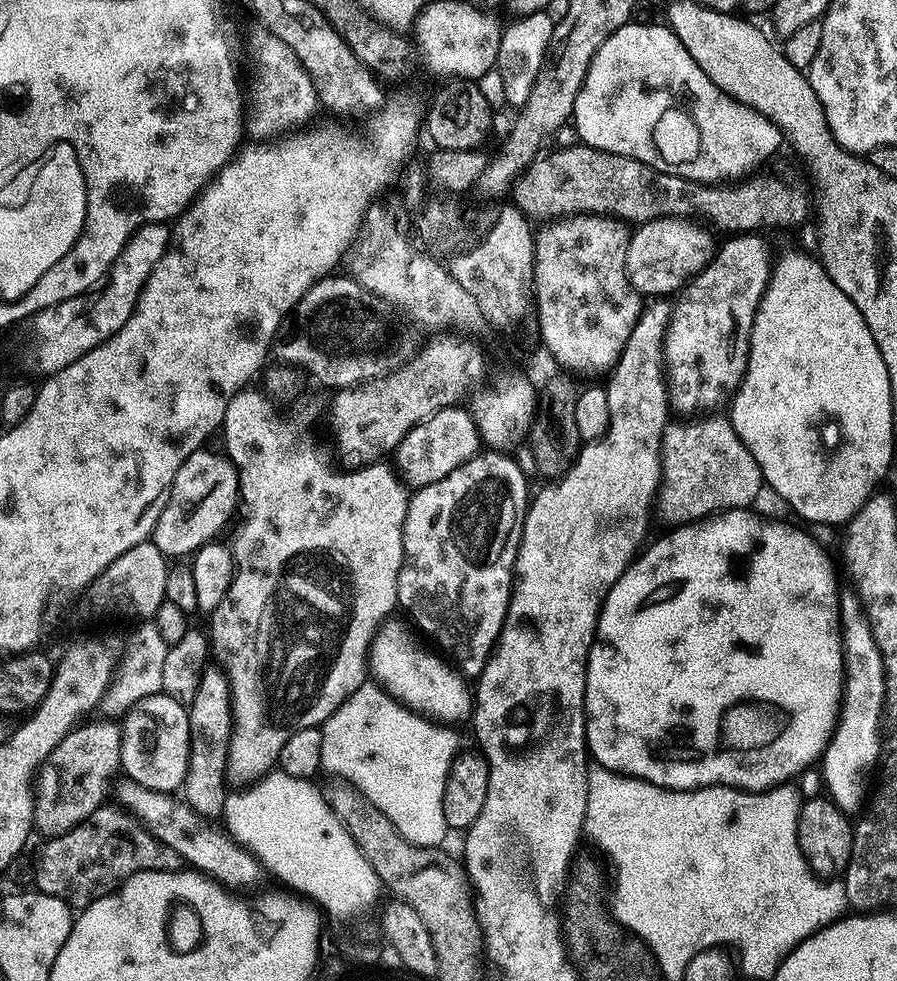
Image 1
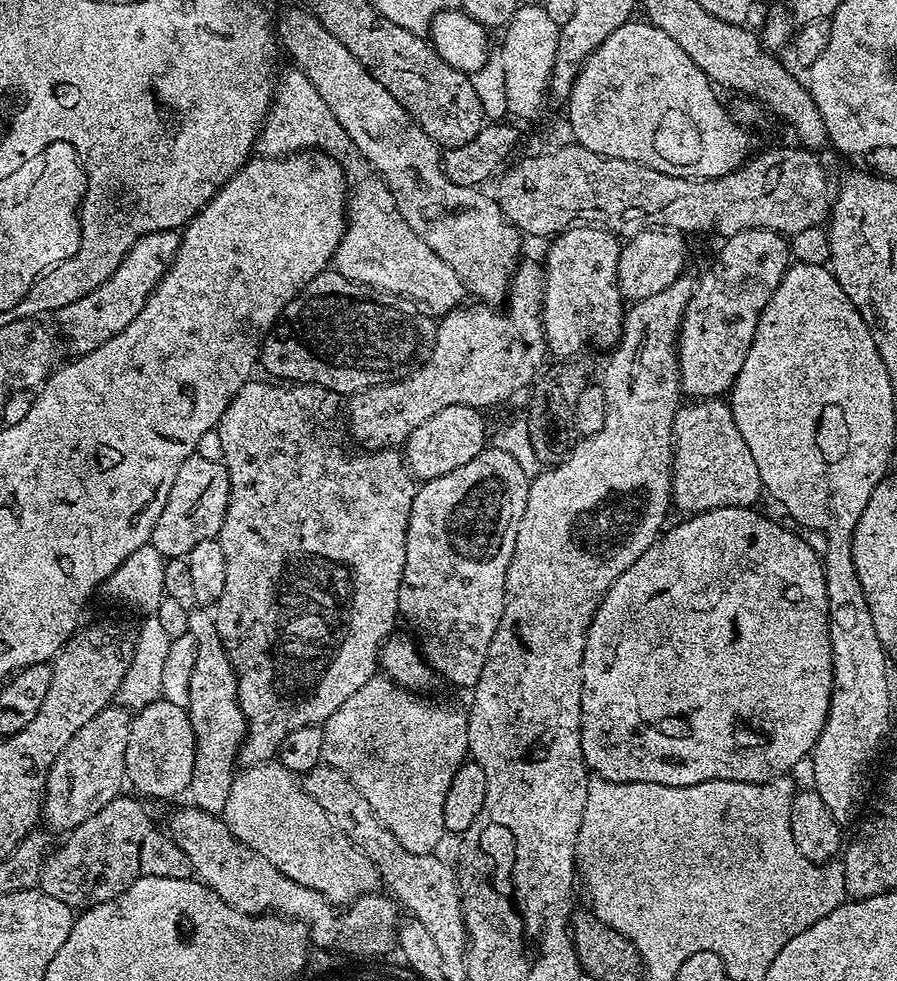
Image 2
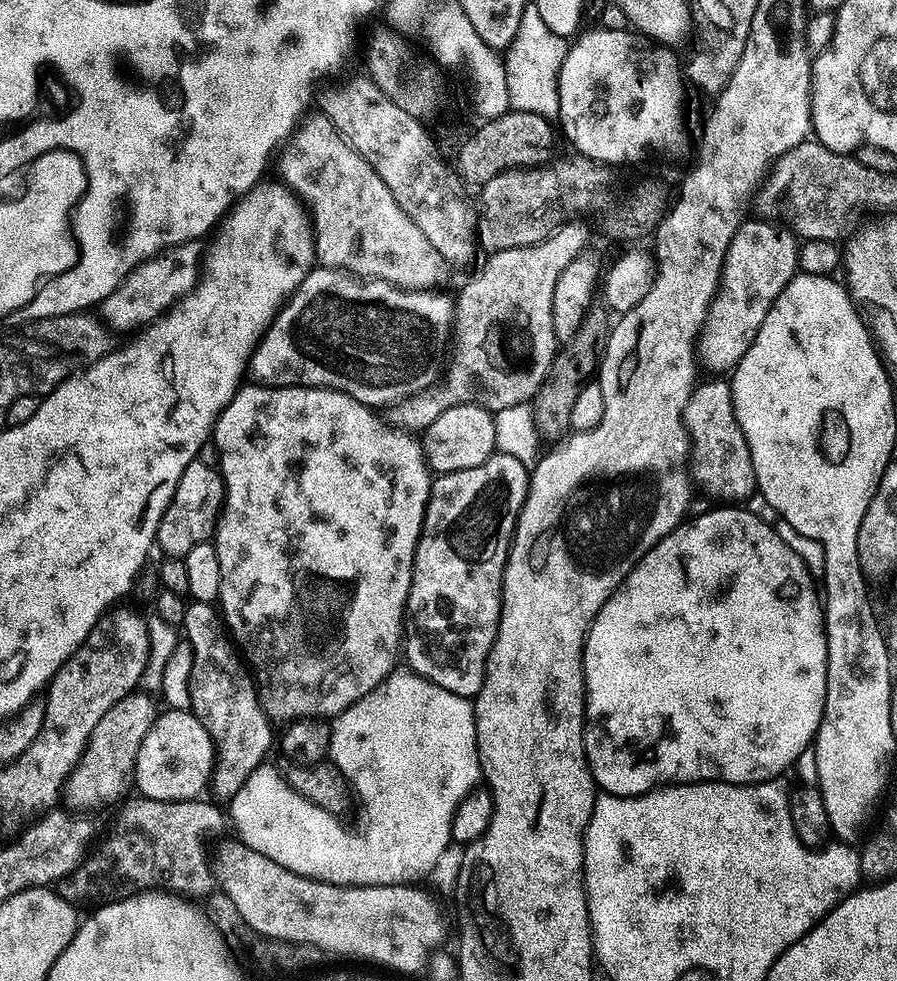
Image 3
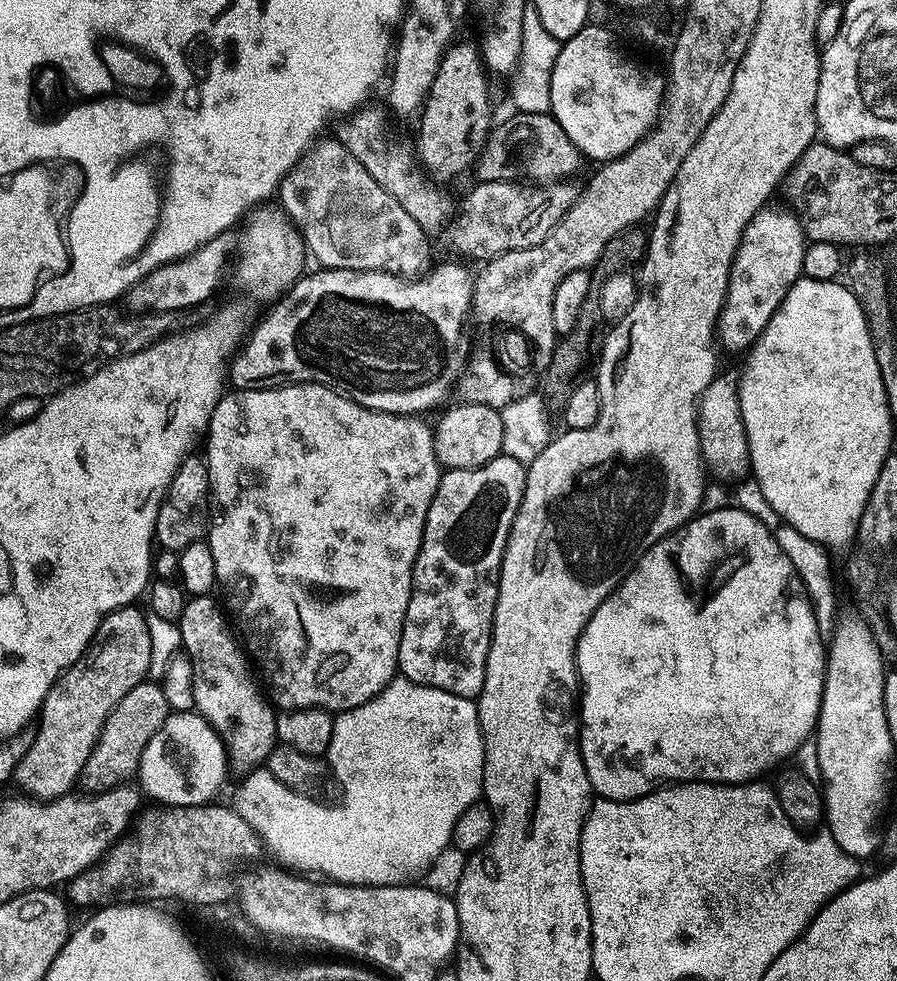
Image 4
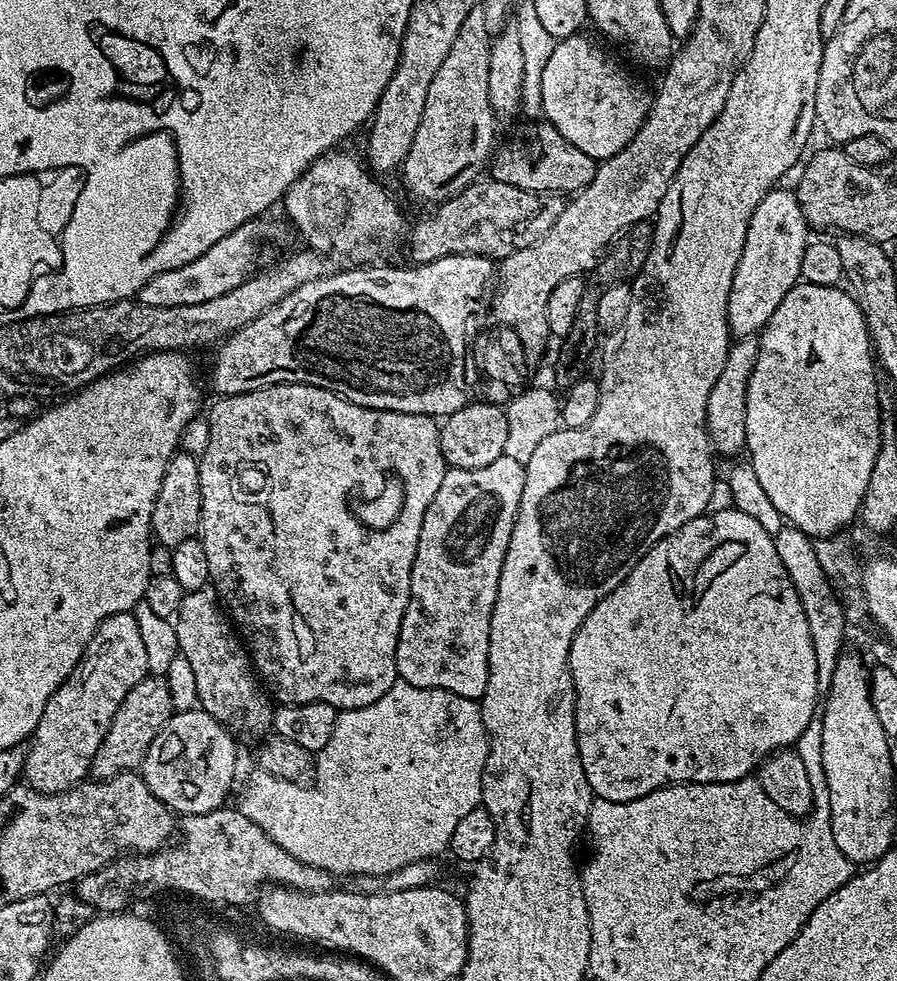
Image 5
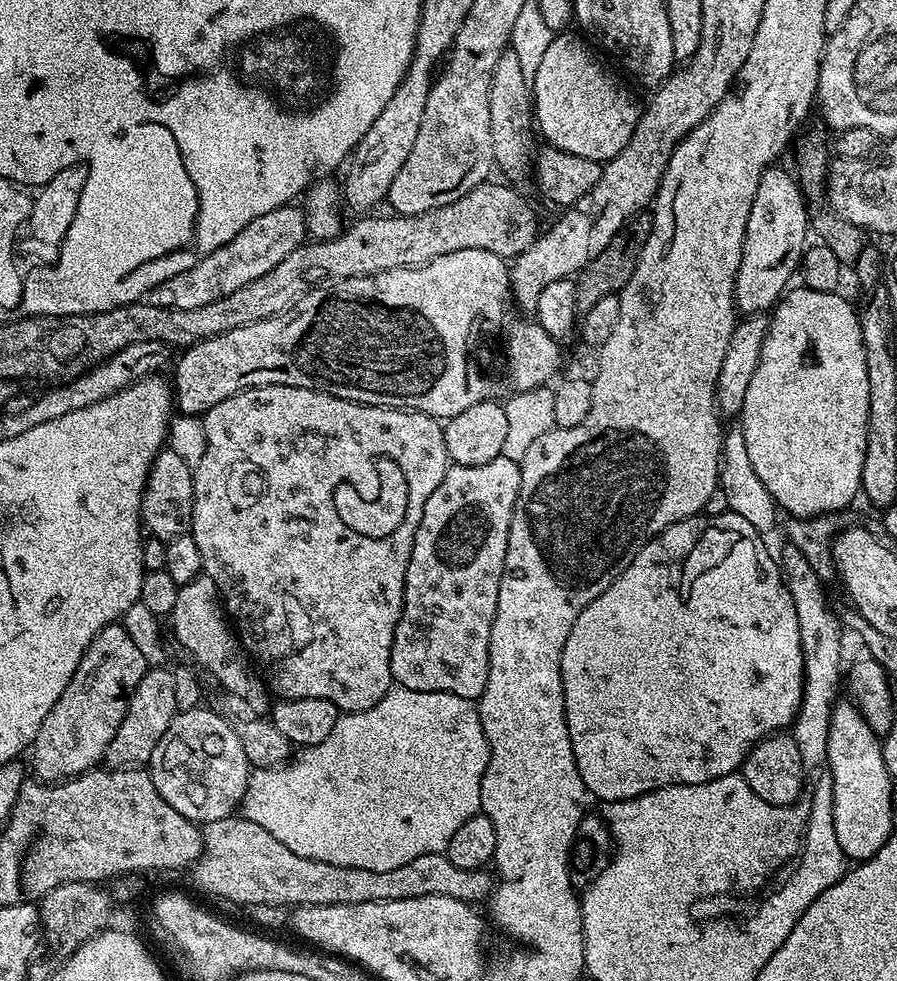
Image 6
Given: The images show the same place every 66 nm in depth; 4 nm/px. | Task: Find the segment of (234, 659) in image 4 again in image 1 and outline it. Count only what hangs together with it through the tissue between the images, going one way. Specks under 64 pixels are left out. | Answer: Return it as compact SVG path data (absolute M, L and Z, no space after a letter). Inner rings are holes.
M209 666L204 669L200 679L198 694L194 702L187 705L190 722L190 758L182 789L183 799L199 816L219 817L224 811L226 795L226 773L228 770L228 747L232 737L232 695L219 667Z

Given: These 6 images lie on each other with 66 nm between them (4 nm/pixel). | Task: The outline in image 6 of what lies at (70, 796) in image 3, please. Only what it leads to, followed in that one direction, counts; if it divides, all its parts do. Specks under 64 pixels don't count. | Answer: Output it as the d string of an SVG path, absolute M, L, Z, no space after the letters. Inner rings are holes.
M168 666L149 667L142 682L138 682L138 686L128 698L128 709L122 718L122 726L118 726L118 734L114 734L103 763L109 769L140 768L147 765L154 754L154 746L158 746L162 734L166 734L177 711L174 702L173 669Z

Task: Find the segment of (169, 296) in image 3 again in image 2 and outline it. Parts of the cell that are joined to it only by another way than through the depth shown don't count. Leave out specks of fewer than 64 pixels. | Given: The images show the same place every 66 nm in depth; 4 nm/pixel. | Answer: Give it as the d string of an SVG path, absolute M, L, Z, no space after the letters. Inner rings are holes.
M148 232L126 254L118 266L118 270L102 286L90 294L78 298L78 302L70 302L70 306L62 306L54 314L55 327L68 335L68 344L73 353L87 354L98 346L102 346L114 334L126 330L138 318L142 306L146 306L148 296L156 288L156 283L164 277L166 266L172 263L180 248L181 233Z

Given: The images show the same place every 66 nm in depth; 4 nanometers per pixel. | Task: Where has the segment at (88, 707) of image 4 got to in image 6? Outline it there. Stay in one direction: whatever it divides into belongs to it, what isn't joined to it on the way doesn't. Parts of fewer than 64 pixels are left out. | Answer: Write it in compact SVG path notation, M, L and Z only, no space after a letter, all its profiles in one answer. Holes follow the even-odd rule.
M123 623L107 624L90 642L82 662L78 662L78 670L74 670L74 678L70 678L62 698L54 702L54 710L46 714L46 722L38 730L30 749L30 768L36 771L35 779L59 782L93 771L103 761L114 734L118 734L128 698L149 667L146 658L142 658L142 650L126 634Z

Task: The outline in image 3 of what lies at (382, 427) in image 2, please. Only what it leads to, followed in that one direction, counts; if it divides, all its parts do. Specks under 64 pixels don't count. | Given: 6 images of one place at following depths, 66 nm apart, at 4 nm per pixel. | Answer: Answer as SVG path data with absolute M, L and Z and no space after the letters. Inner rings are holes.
M569 222L557 228L542 242L521 248L501 248L495 251L488 269L470 281L454 300L450 359L442 379L407 400L387 409L389 425L413 434L432 425L438 414L446 414L459 404L477 404L495 414L507 407L528 404L542 386L558 351L554 330L554 286L562 270L585 249L588 228L584 222ZM496 324L509 324L528 335L532 357L525 368L515 372L498 345L492 344Z

